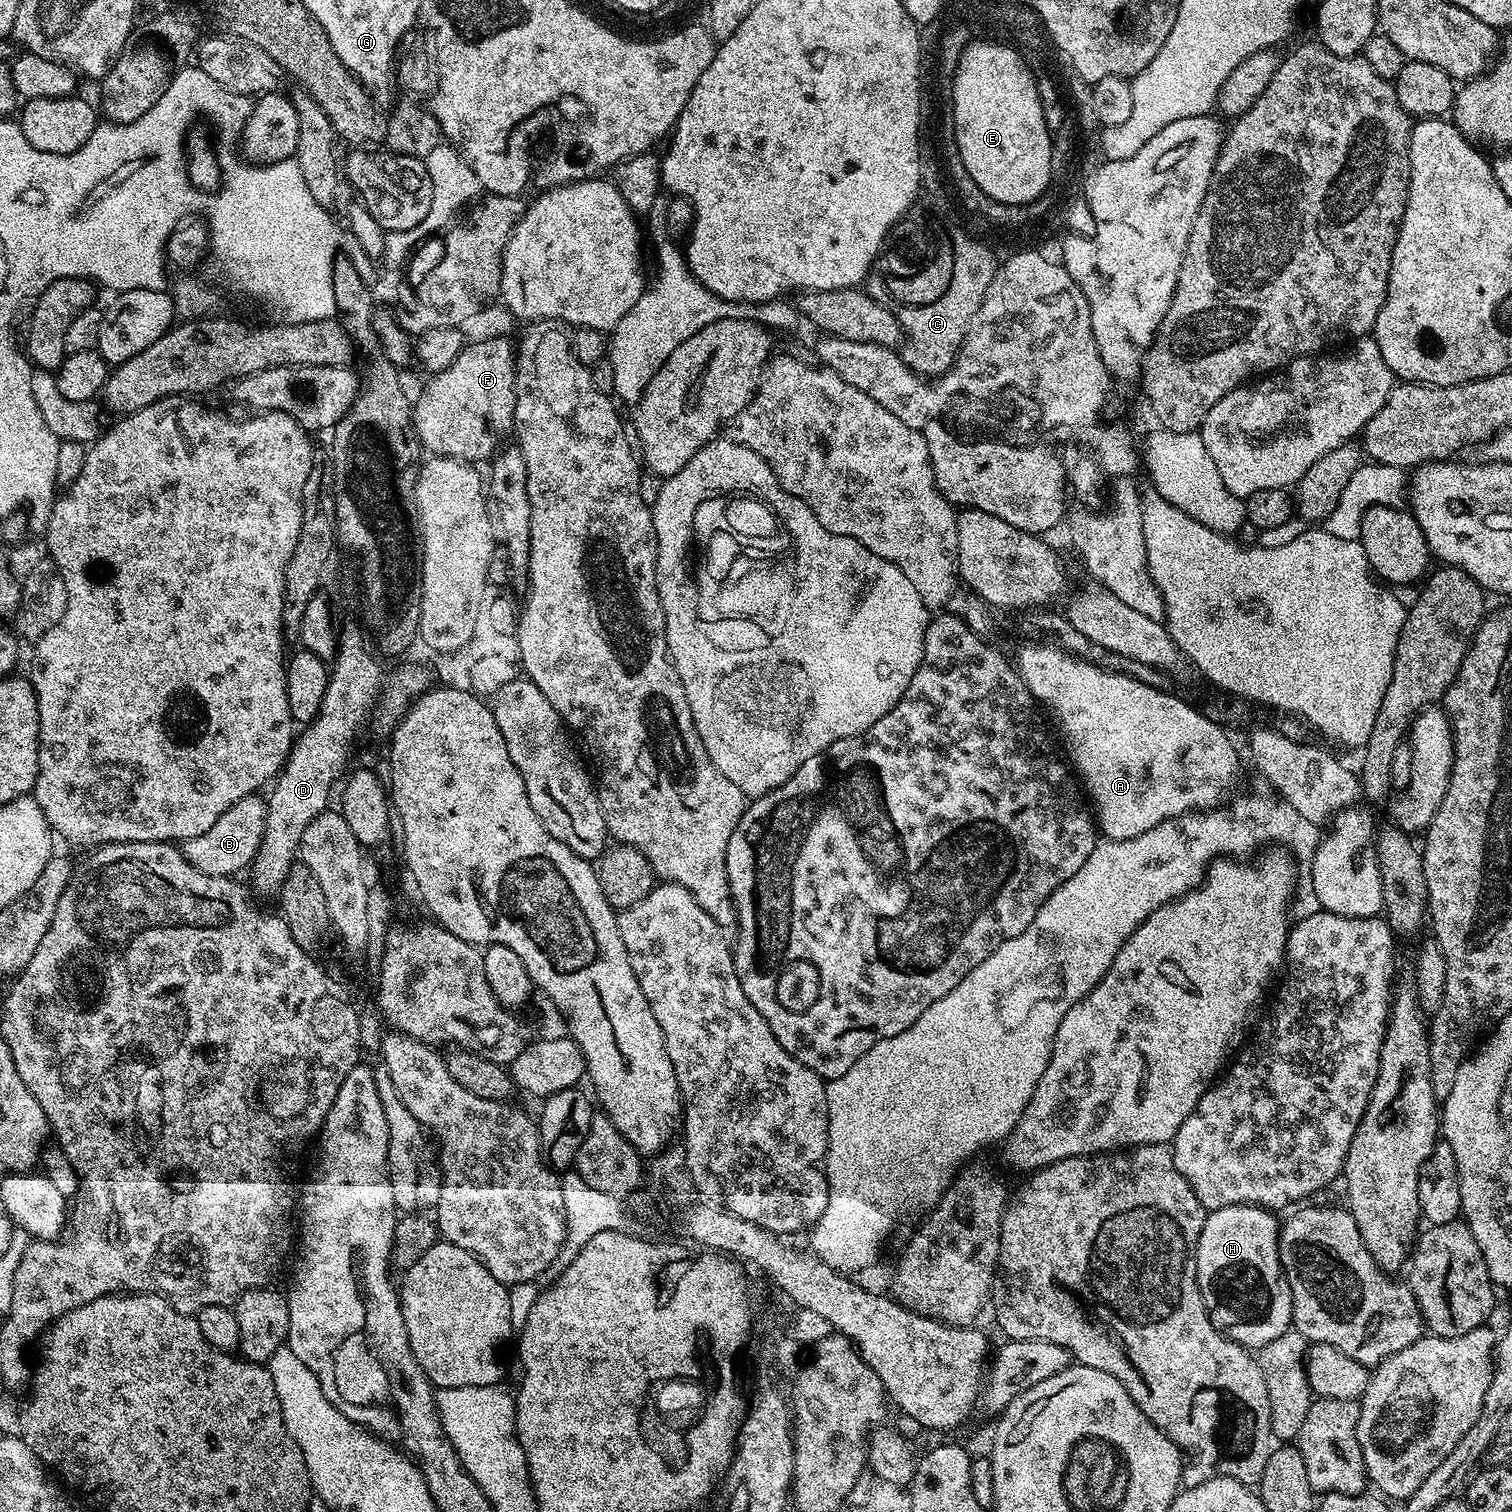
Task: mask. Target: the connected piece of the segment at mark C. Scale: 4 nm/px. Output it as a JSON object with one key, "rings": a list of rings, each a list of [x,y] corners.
{"rings":[[[967,231],[961,236],[952,236],[952,244],[964,244],[964,248],[956,248],[956,272],[952,272],[952,288],[944,288],[941,293],[930,295],[929,304],[892,304],[880,288],[873,289],[870,294],[883,307],[895,313],[906,337],[899,349],[900,358],[905,366],[925,378],[939,378],[956,363],[970,322],[974,314],[978,314],[978,306],[982,298],[986,298],[986,290],[990,290],[990,282],[998,267],[998,260],[992,257],[991,250]]]}

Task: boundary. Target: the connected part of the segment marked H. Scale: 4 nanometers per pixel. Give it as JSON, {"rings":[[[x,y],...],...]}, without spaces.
{"rings":[[[1235,1204],[1225,1208],[1211,1209],[1205,1215],[1202,1234],[1198,1238],[1196,1247],[1196,1285],[1200,1287],[1200,1293],[1204,1296],[1204,1304],[1208,1308],[1210,1322],[1223,1330],[1231,1340],[1249,1350],[1259,1350],[1266,1346],[1266,1342],[1274,1342],[1274,1338],[1278,1338],[1278,1334],[1289,1331],[1292,1324],[1292,1295],[1280,1265],[1280,1224],[1272,1216],[1275,1215],[1269,1209],[1260,1208],[1257,1204]]]}

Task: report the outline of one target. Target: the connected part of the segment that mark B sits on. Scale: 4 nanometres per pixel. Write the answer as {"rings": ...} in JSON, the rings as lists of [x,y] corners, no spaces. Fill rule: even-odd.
{"rings":[[[253,794],[234,802],[234,806],[230,806],[230,810],[226,810],[226,814],[222,814],[222,818],[218,818],[218,822],[206,830],[206,834],[198,834],[198,838],[183,841],[184,857],[207,876],[235,877],[240,874],[236,872],[243,868],[245,871],[256,856],[264,837],[267,813],[268,806],[263,795]]]}

